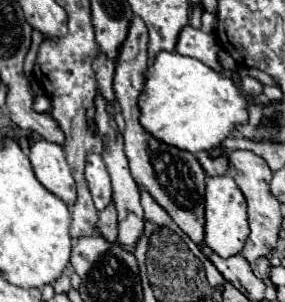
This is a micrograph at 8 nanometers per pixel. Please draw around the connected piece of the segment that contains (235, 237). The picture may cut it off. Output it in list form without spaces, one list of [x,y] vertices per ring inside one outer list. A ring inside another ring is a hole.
[[[230,174],[206,178],[206,244],[222,258],[234,256],[242,250],[250,234],[246,220],[246,198]]]

